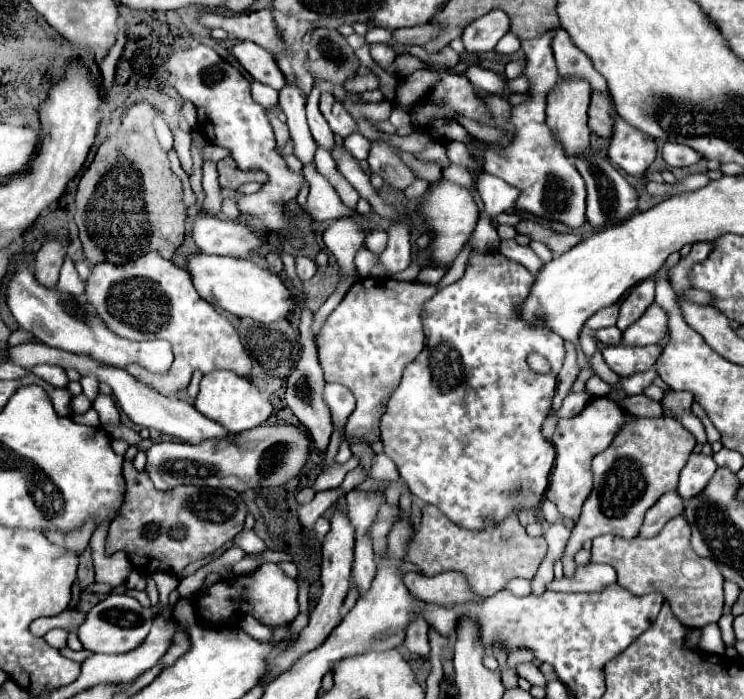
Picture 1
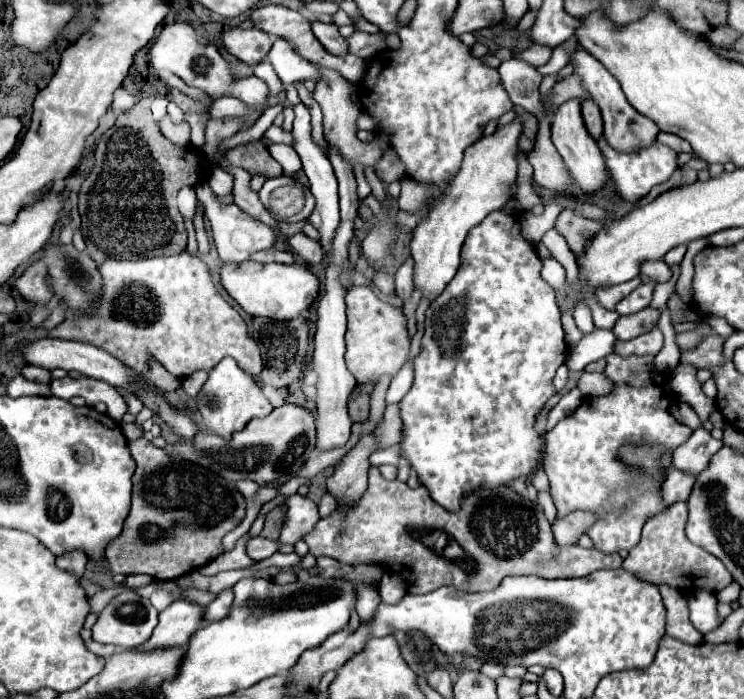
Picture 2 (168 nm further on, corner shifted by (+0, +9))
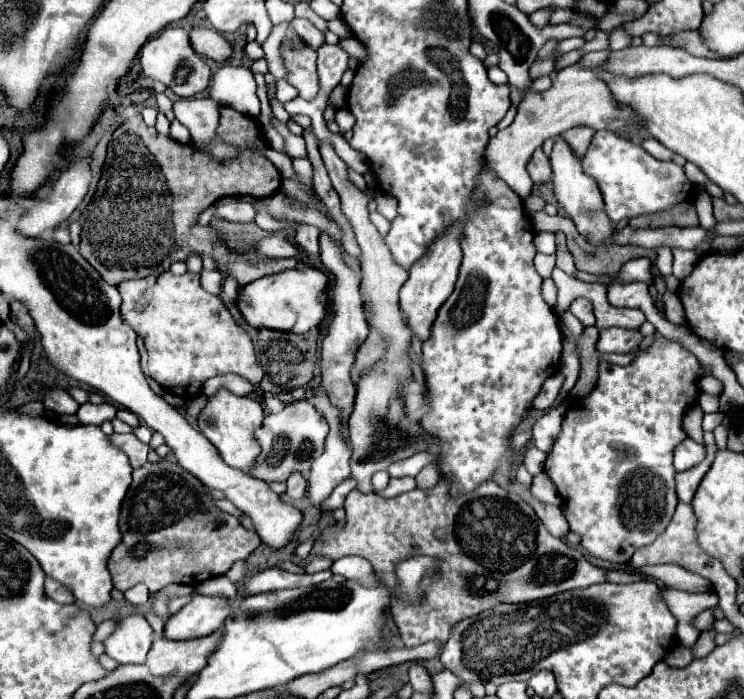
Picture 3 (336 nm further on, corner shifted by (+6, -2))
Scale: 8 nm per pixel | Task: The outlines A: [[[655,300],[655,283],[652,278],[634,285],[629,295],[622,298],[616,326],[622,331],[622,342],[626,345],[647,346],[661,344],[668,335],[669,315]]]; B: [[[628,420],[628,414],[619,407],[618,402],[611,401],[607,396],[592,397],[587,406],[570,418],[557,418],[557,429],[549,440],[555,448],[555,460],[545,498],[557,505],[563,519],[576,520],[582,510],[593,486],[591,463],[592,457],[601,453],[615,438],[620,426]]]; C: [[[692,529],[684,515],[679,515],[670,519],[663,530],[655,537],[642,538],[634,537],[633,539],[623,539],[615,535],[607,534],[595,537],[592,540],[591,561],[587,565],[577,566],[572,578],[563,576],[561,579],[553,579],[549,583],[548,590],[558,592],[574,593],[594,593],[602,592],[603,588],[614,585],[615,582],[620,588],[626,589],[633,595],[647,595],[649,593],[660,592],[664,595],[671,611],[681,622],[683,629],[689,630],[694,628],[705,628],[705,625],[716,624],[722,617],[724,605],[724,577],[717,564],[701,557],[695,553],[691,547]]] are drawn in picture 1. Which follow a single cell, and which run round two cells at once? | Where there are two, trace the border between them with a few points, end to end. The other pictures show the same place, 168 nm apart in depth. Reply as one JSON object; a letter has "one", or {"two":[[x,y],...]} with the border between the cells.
{"A":{"two":[[653,301],[640,317],[622,332]]},"B":"one","C":{"two":[[589,564],[609,564],[615,572],[616,581]]}}

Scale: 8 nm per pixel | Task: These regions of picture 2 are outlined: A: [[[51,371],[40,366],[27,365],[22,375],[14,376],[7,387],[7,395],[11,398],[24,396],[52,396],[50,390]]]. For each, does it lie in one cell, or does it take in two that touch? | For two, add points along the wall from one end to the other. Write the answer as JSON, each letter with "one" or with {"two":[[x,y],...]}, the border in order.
{"A":{"two":[[22,374],[26,379],[49,385]]}}

